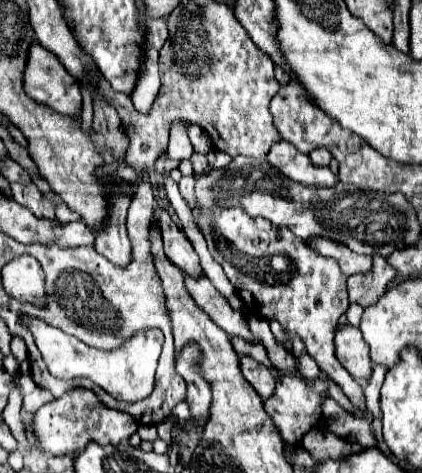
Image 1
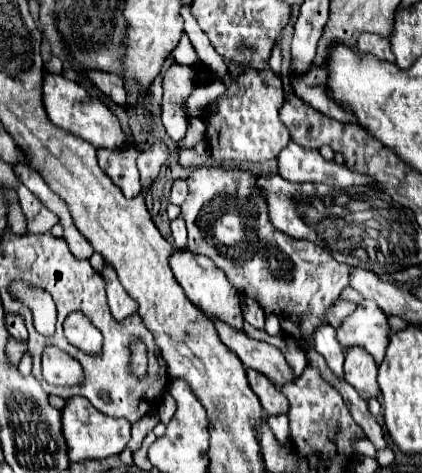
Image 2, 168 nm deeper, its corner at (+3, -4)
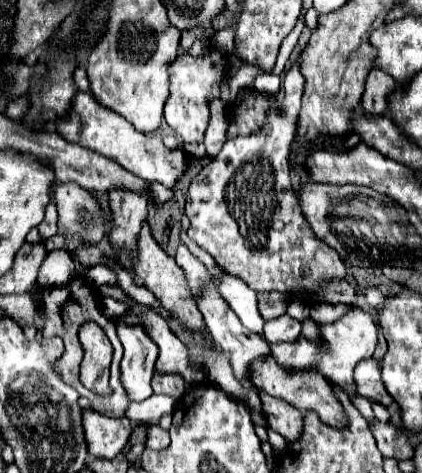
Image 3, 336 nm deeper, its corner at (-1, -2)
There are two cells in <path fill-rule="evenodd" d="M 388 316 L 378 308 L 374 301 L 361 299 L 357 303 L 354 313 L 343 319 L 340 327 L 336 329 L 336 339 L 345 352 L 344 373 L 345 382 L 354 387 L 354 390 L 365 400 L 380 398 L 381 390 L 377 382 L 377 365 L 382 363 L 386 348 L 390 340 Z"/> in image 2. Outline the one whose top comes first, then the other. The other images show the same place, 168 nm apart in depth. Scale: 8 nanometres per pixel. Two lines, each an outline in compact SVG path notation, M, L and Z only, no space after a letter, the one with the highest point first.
M363 298L354 313L345 317L336 329L336 339L342 351L363 347L377 365L384 359L390 336L388 316L374 301Z
M352 347L345 352L345 382L365 400L380 398L381 390L377 382L377 363L363 347Z

